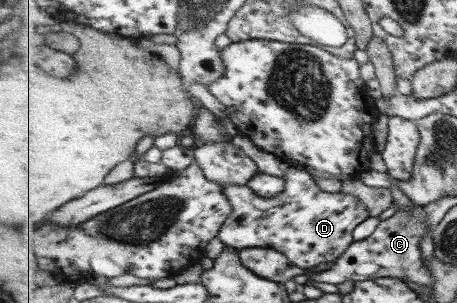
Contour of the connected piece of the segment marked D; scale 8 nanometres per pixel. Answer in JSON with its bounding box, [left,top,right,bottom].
[218,167,371,269]

